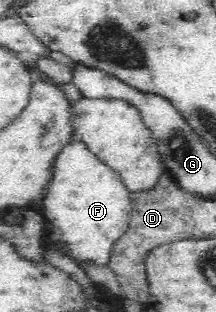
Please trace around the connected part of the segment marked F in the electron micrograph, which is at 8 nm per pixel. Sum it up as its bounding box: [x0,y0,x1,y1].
[43,137,131,268]

